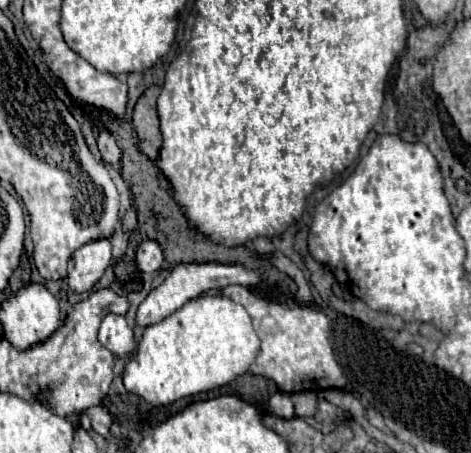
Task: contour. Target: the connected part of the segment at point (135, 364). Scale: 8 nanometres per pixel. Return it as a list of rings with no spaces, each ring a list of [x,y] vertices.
[[[200,295],[180,310],[144,330],[138,350],[124,364],[124,386],[152,406],[168,406],[180,398],[224,386],[254,362],[260,340],[248,312],[229,298]]]

